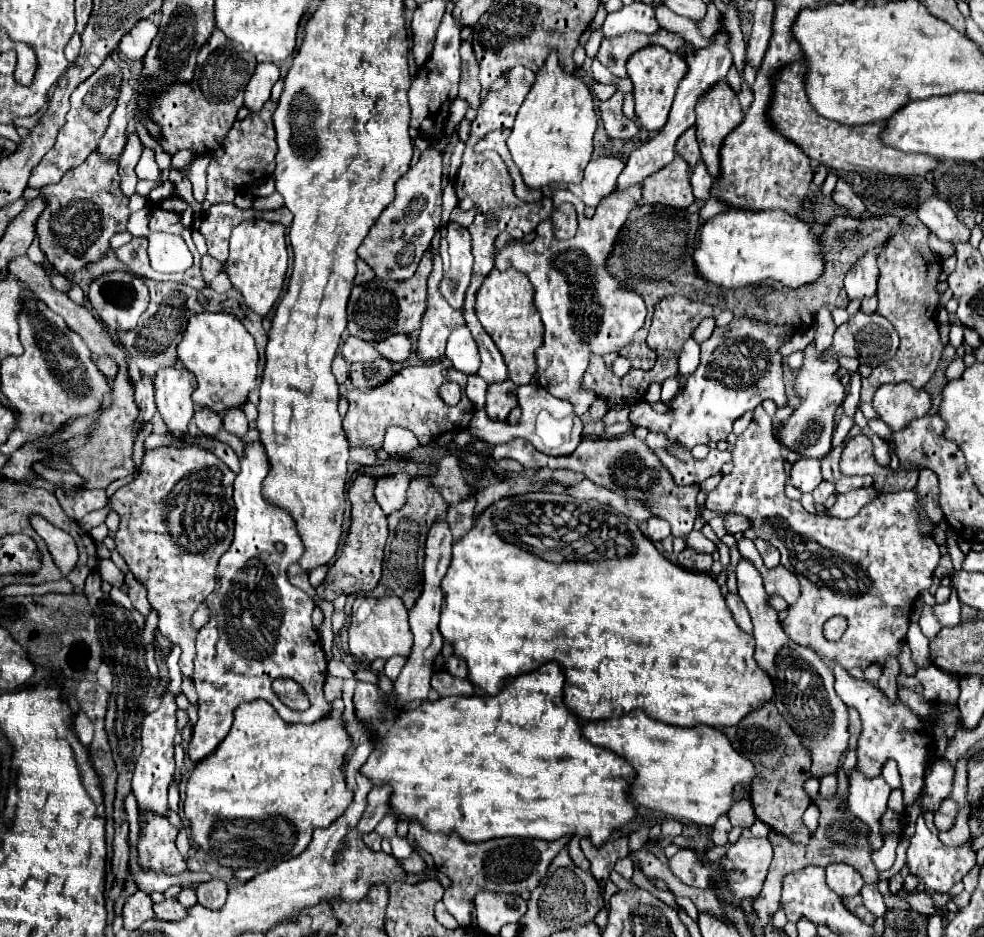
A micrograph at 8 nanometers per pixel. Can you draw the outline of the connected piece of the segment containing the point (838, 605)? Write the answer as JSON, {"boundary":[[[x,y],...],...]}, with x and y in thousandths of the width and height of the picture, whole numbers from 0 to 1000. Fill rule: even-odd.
{"boundary":[[[771,431],[765,440],[761,457],[749,465],[745,478],[745,504],[737,506],[731,519],[718,527],[716,542],[733,549],[757,551],[763,557],[767,570],[773,576],[784,578],[794,589],[794,602],[812,617],[814,636],[808,645],[802,647],[802,655],[794,664],[798,677],[804,683],[828,694],[832,700],[851,704],[859,713],[879,713],[889,704],[897,709],[901,698],[914,698],[914,689],[920,683],[924,670],[928,642],[934,632],[946,625],[948,608],[954,602],[954,583],[946,572],[940,572],[934,566],[932,527],[928,523],[893,527],[869,553],[855,555],[847,551],[822,549],[812,534],[798,529],[798,514],[800,506],[794,489],[794,474],[784,461],[784,444]],[[849,655],[859,657],[863,668],[855,683],[842,685],[836,679],[836,666]]]}

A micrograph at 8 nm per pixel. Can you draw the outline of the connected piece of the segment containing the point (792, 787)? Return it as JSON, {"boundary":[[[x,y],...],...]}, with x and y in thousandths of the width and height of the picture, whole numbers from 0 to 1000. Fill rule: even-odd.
{"boundary":[[[782,747],[767,760],[759,762],[749,775],[735,777],[745,798],[759,807],[767,815],[767,837],[763,841],[763,858],[771,875],[775,875],[784,886],[798,890],[802,896],[820,901],[824,888],[818,884],[814,871],[824,858],[824,852],[816,843],[816,835],[824,830],[822,818],[824,809],[814,796],[814,788],[804,779],[804,775],[794,766],[788,751]]]}

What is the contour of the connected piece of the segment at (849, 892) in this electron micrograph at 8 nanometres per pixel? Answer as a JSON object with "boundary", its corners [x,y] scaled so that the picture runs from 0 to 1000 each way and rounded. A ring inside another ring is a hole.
{"boundary":[[[842,922],[840,926],[840,946],[851,954],[851,956],[869,956],[873,954],[877,939],[869,926],[861,922]]]}

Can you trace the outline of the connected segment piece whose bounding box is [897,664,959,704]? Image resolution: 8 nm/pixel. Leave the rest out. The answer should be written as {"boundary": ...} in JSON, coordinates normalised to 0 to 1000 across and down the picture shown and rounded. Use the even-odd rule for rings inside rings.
{"boundary":[[[948,709],[934,713],[928,721],[918,717],[912,719],[912,732],[922,732],[930,739],[950,739],[952,751],[973,751],[975,747],[975,724],[966,721]]]}

